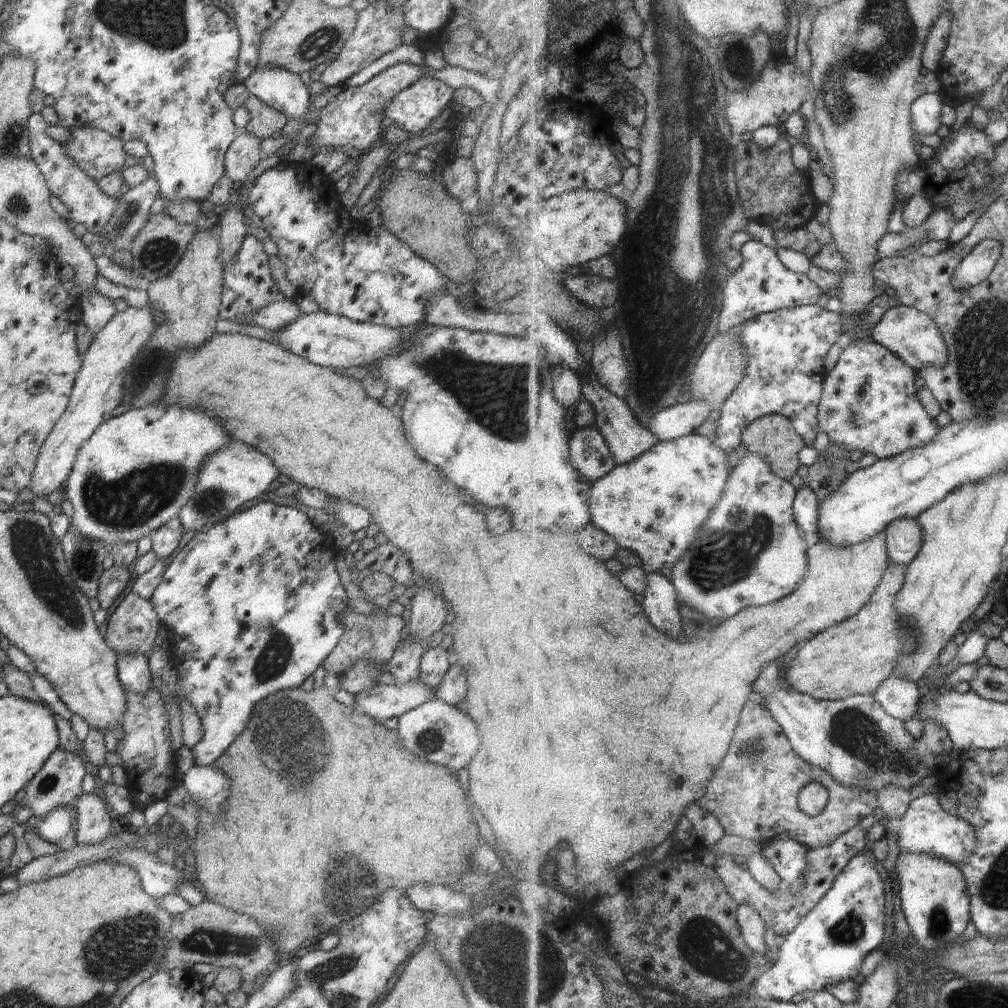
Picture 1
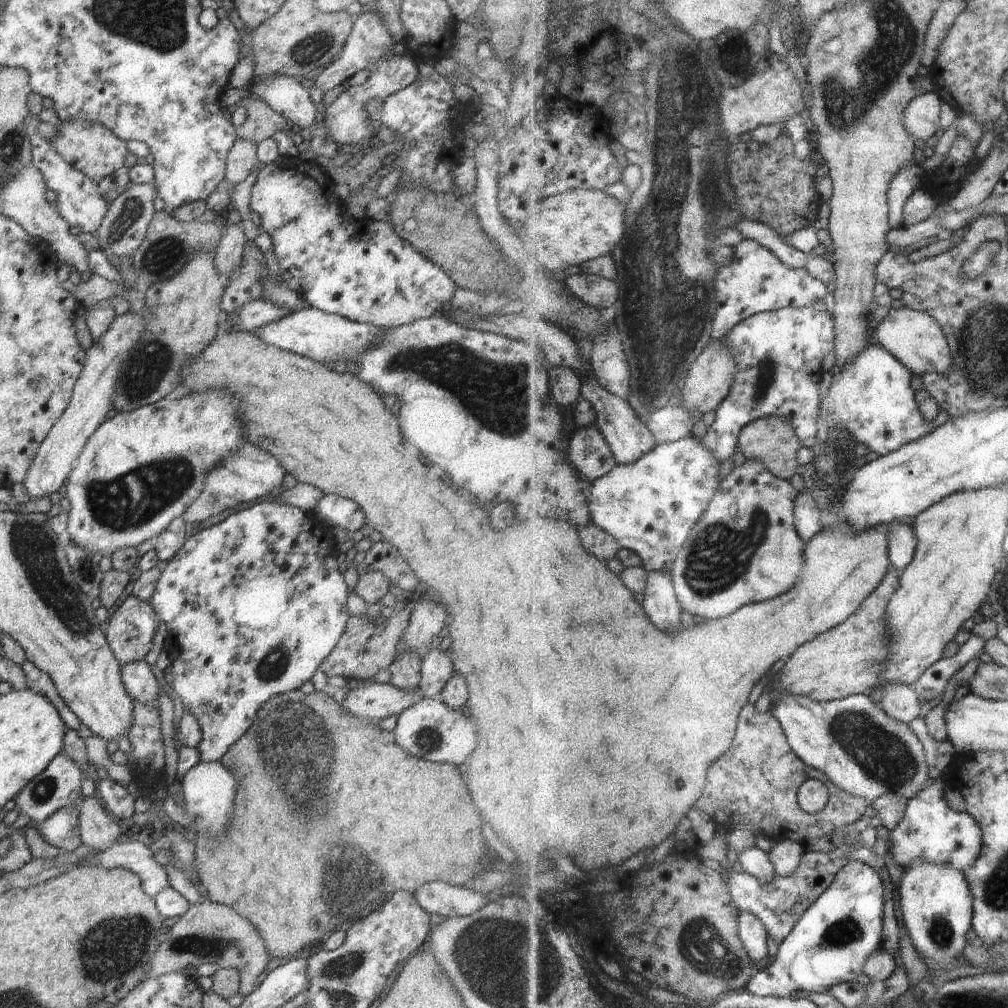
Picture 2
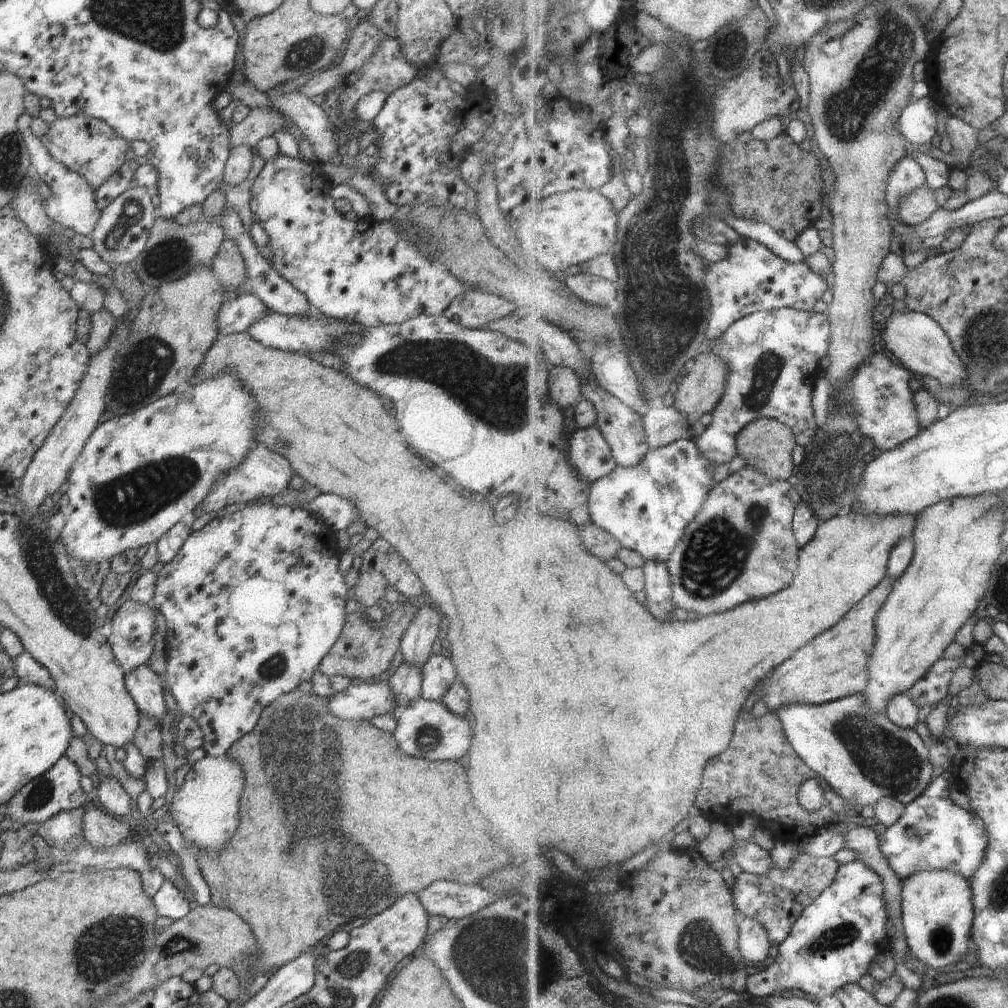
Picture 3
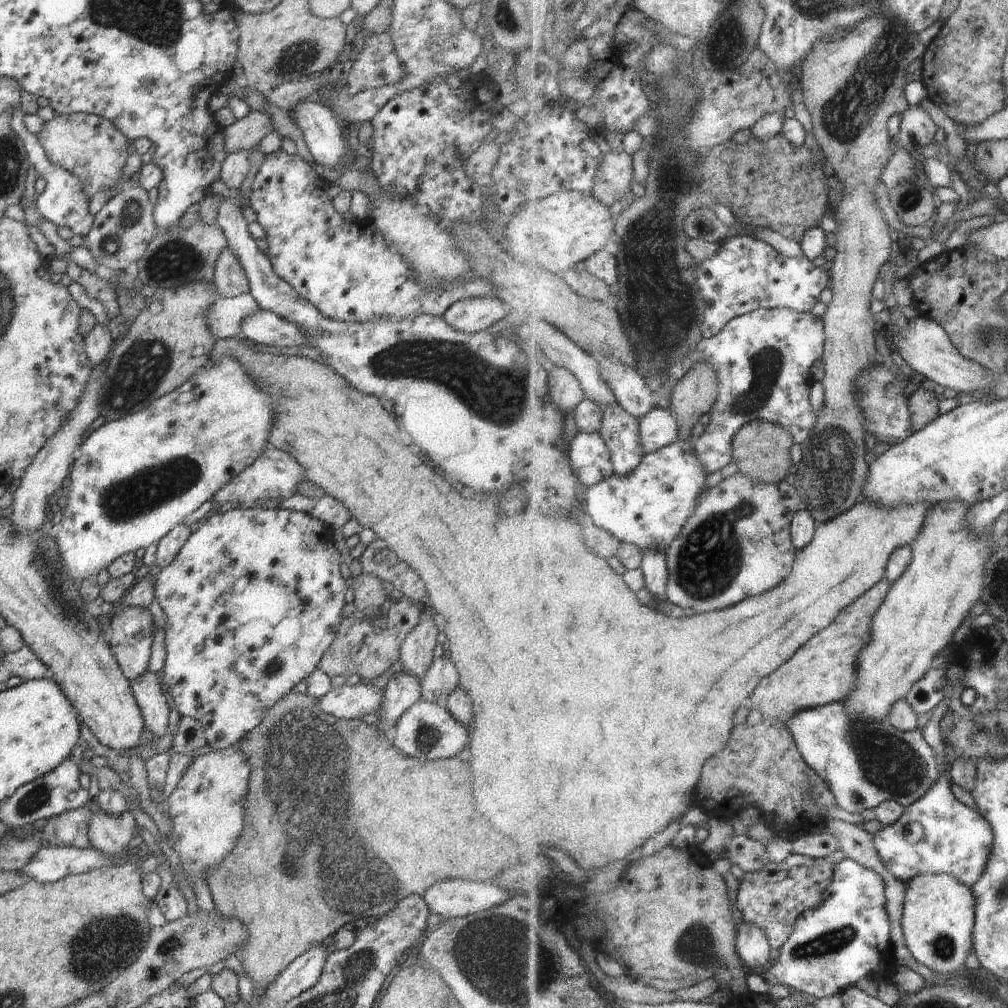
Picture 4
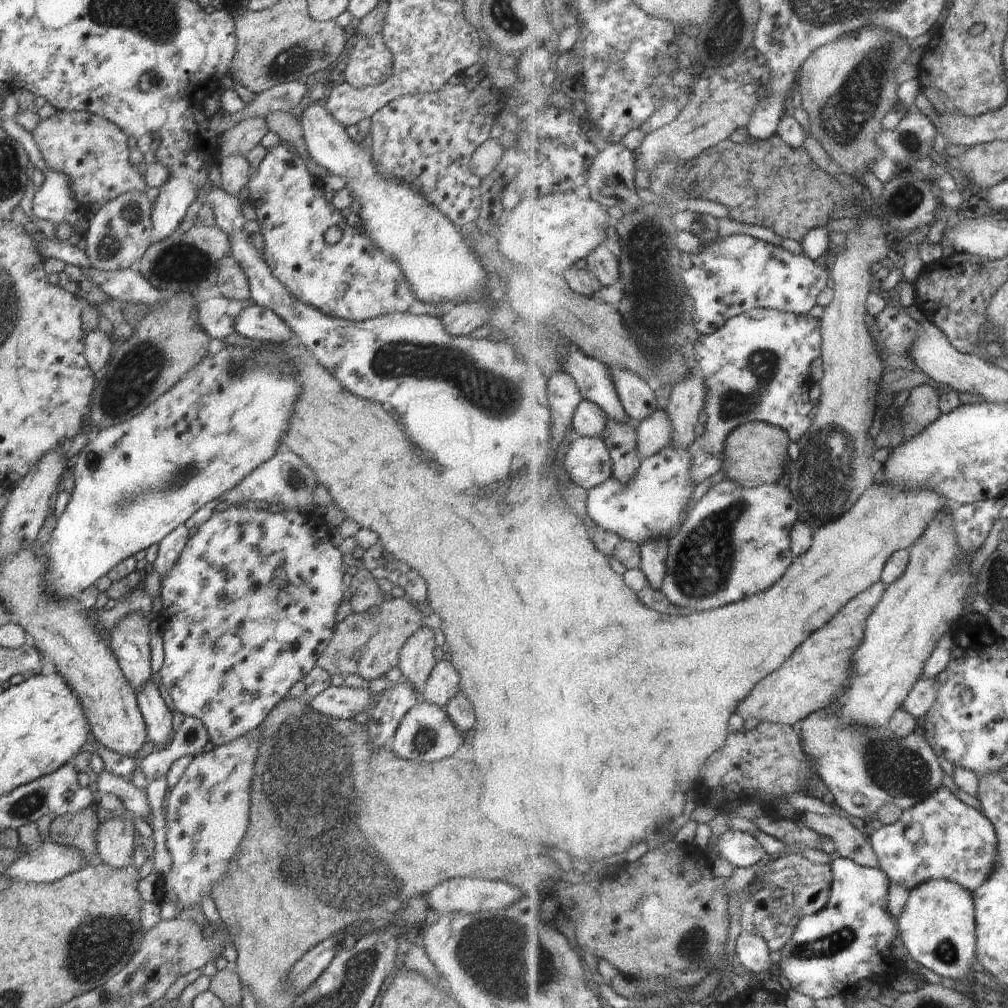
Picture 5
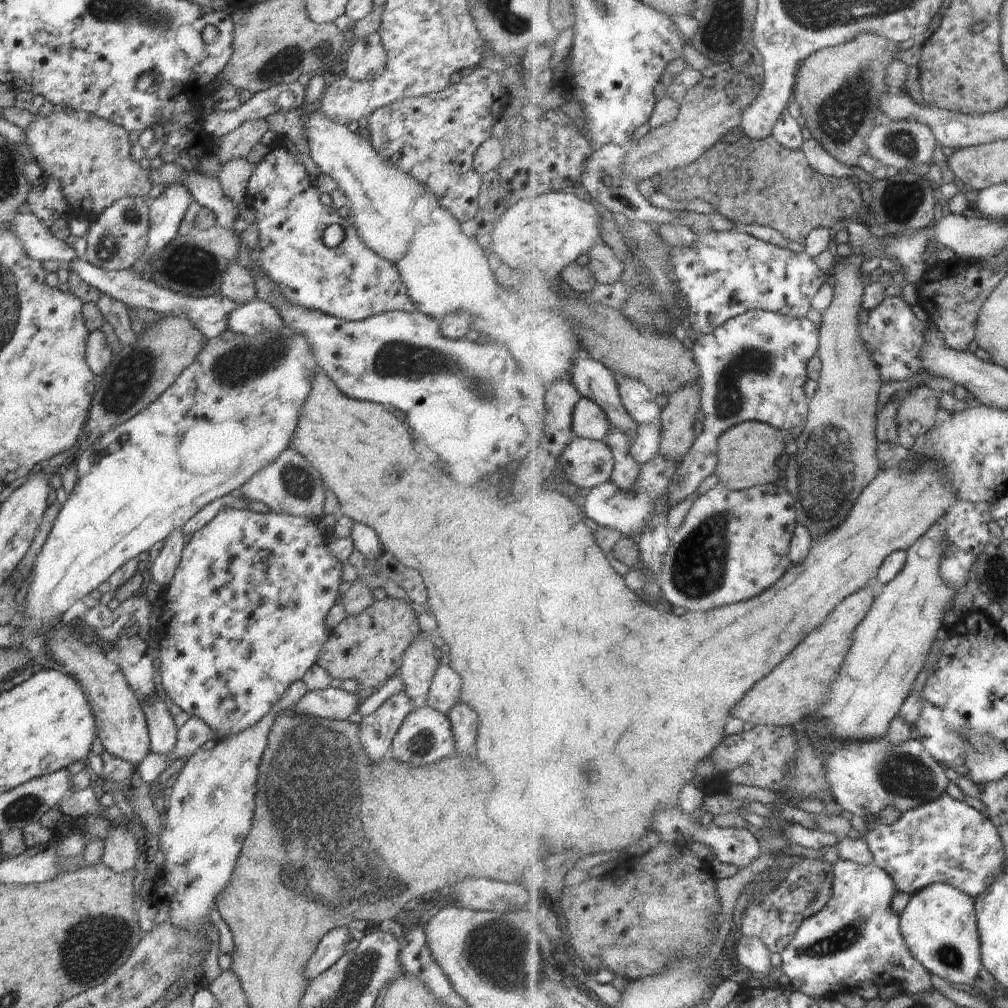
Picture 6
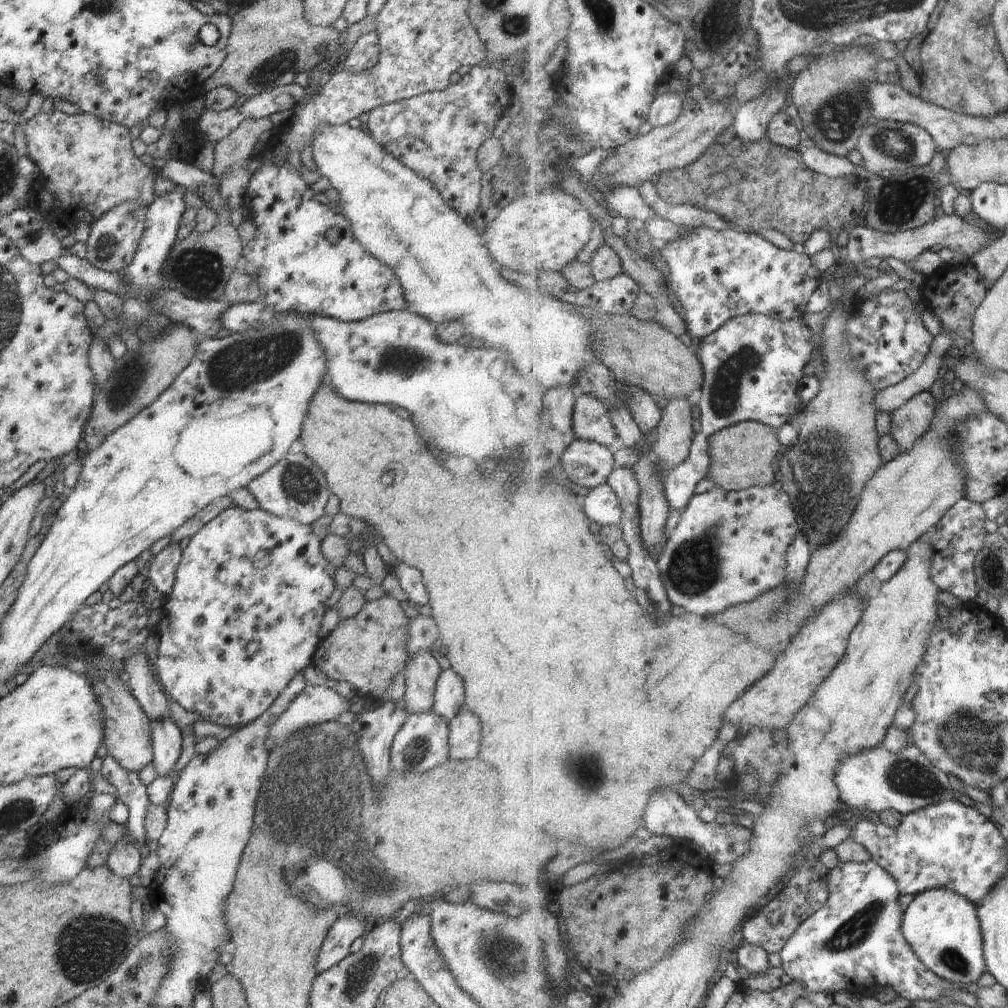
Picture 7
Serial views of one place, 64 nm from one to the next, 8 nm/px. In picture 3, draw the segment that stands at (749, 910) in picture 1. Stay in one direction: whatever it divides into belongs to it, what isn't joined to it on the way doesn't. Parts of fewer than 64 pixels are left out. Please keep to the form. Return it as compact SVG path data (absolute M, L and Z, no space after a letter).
M742 916L741 927L741 950L749 962L754 966L758 964L756 970L760 970L770 964L770 950L772 950L772 940L768 929L756 918Z

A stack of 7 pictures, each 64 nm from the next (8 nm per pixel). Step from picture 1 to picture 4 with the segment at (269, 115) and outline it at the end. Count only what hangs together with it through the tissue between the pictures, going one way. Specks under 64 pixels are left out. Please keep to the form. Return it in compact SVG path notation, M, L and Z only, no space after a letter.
M251 110L248 116L223 129L226 152L232 153L238 150L251 152L258 147L260 140L273 130L274 124L268 114Z

